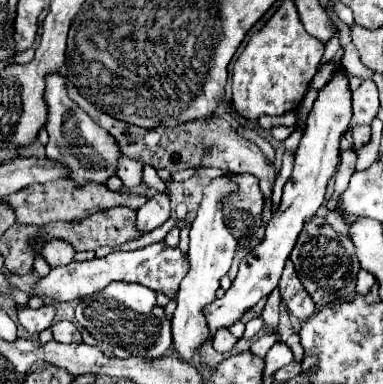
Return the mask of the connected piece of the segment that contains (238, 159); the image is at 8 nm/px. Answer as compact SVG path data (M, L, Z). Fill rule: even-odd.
M66 82L66 86L68 86L68 96L86 114L90 114L98 126L102 126L104 130L108 130L116 138L124 156L128 156L132 160L140 160L142 164L150 164L154 168L164 168L168 172L178 172L178 170L186 170L186 168L200 168L200 166L214 166L214 168L220 168L224 172L238 172L238 174L250 172L250 174L256 174L256 178L260 178L260 190L266 196L272 192L278 170L266 162L264 154L260 152L260 148L256 144L242 138L224 118L212 114L212 116L198 118L198 120L192 120L186 124L178 124L174 128L144 130L144 128L114 120L112 116L108 116L100 110L96 112L96 108L90 106L90 102L86 102L70 82ZM206 148L212 148L212 152L206 154Z

